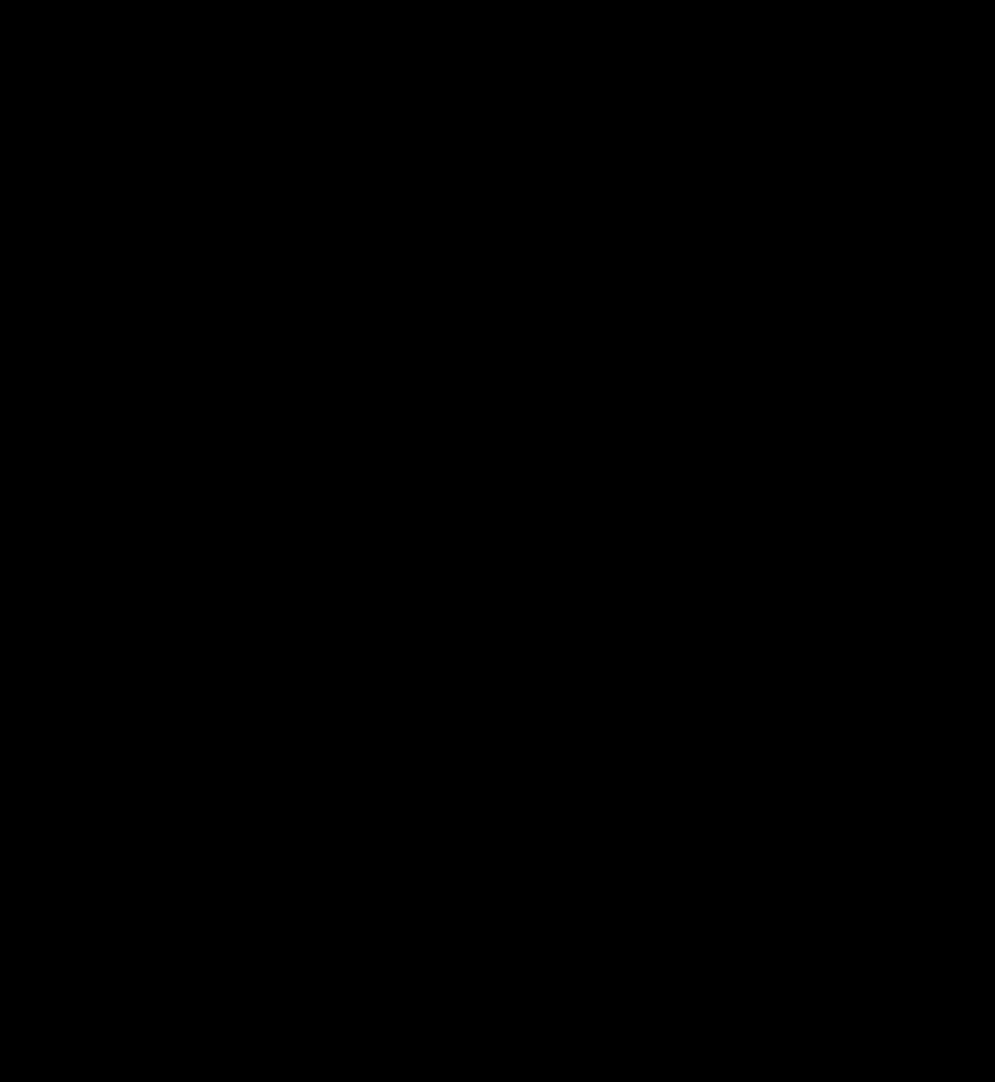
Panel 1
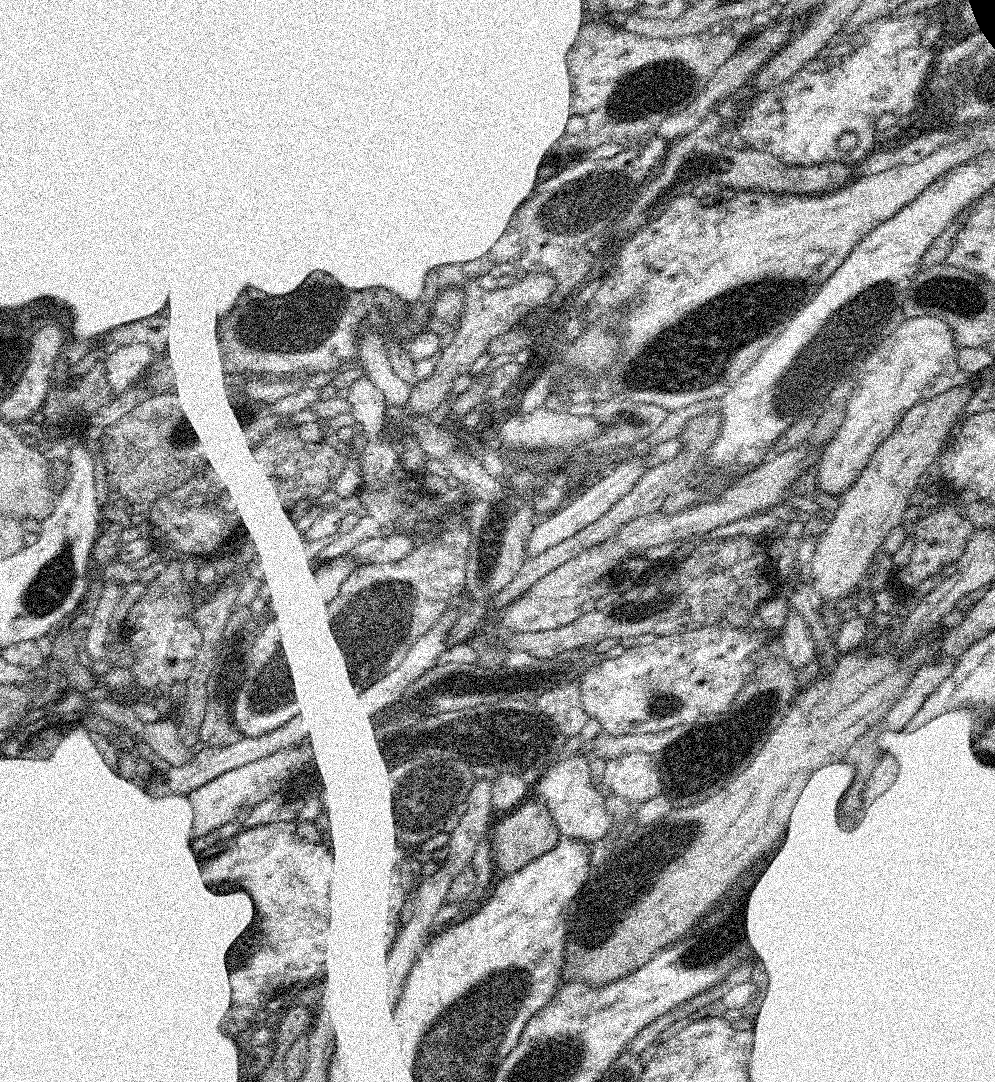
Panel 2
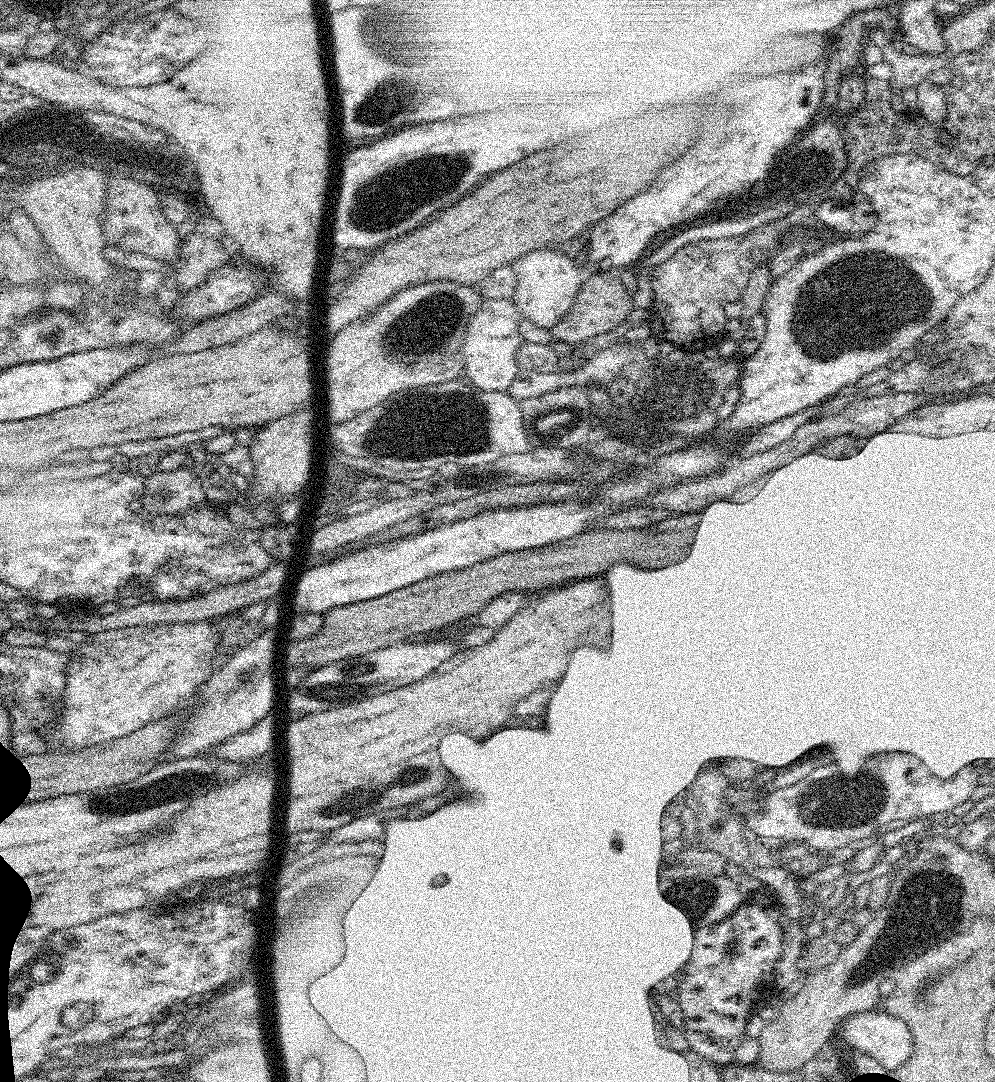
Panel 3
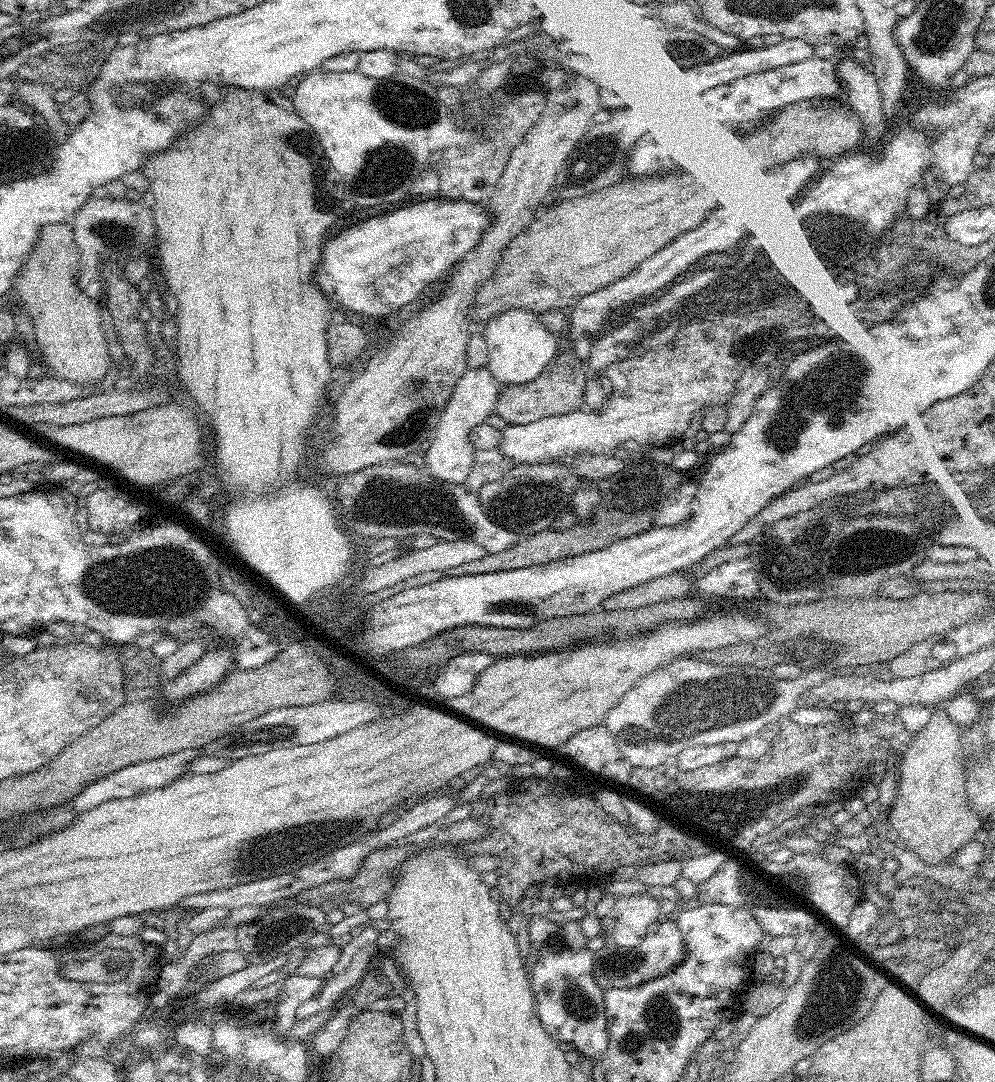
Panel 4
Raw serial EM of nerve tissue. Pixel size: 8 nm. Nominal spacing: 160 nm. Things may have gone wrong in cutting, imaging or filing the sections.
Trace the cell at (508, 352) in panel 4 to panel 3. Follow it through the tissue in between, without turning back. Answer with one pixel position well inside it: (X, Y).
(548, 279)

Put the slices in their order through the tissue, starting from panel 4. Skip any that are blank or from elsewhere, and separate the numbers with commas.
4, 3, 2

